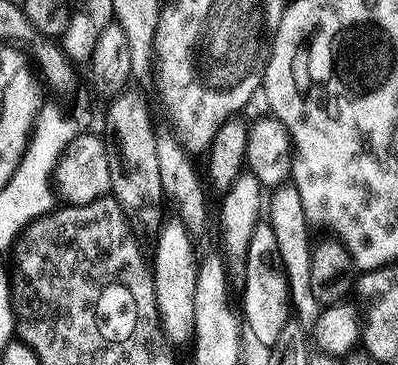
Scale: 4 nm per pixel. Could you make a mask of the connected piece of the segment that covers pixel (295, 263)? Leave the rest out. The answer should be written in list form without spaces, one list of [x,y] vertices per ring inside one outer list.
[[[284,182],[272,189],[267,196],[267,222],[277,242],[277,256],[286,279],[289,281],[291,308],[305,326],[311,326],[319,318],[323,305],[311,294],[311,225],[303,214],[303,198],[291,182]]]

